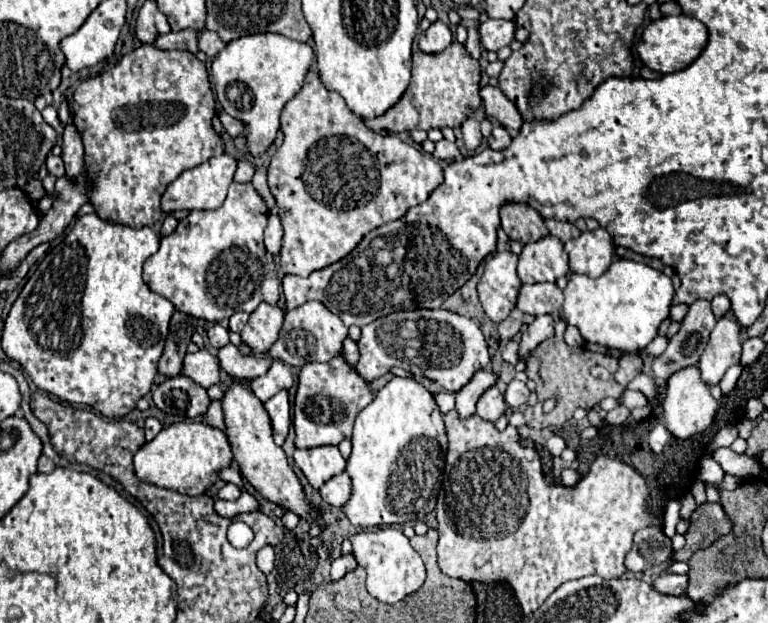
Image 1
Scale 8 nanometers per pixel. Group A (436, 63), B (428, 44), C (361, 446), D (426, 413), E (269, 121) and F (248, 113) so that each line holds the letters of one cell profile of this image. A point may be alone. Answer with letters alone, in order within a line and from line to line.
A
B
C D
E F

